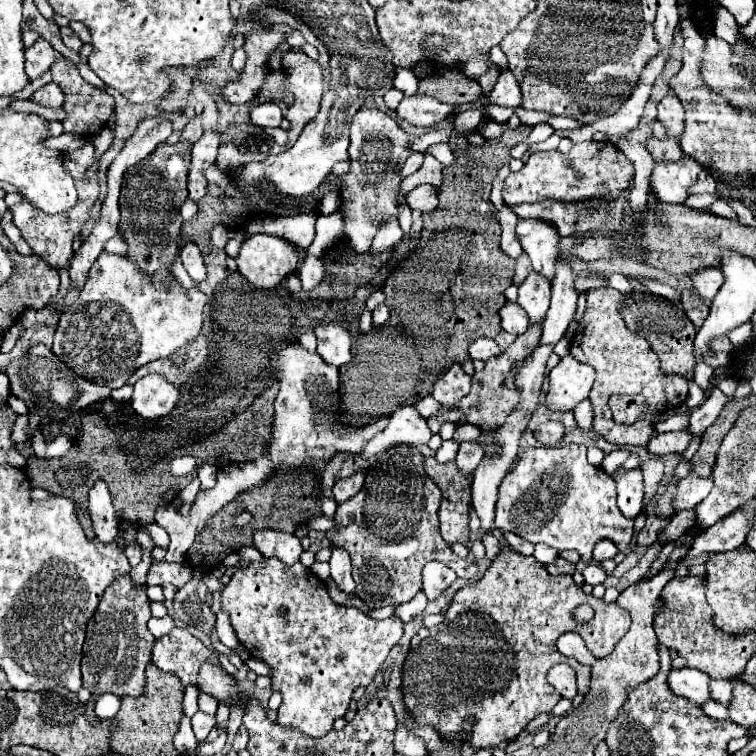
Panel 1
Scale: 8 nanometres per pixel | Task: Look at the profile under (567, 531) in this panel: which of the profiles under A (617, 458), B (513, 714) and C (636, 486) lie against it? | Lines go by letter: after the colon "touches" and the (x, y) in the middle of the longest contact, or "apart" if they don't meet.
A: touches (605, 470)
B: touches (498, 528)
C: touches (617, 500)

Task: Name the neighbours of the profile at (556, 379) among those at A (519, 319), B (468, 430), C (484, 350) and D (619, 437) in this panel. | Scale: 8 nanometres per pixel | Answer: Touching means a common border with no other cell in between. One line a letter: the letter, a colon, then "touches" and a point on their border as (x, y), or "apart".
A: apart
B: apart
C: apart
D: touches (588, 366)

